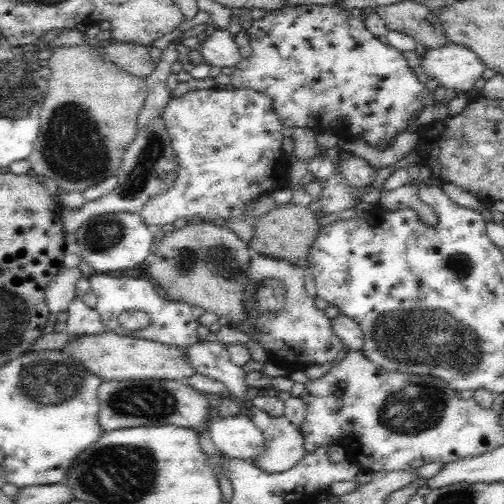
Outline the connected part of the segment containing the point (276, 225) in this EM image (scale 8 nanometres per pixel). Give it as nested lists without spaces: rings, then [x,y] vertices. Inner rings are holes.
[[[287,203],[277,206],[257,218],[251,226],[251,241],[247,242],[248,248],[256,254],[282,258],[296,265],[304,266],[306,252],[310,244],[316,240],[319,233],[314,224],[314,212],[305,206],[297,203]]]

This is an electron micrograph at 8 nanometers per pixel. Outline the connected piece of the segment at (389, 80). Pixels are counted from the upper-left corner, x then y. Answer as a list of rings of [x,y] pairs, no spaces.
[[[301,4],[298,6],[283,6],[278,10],[267,11],[260,19],[252,21],[246,25],[246,32],[252,48],[252,54],[244,60],[240,59],[238,64],[235,64],[230,77],[229,88],[240,90],[248,88],[250,90],[261,91],[262,94],[268,95],[272,99],[274,108],[282,122],[282,126],[290,128],[306,128],[312,130],[316,135],[323,134],[329,130],[336,135],[340,140],[348,141],[366,141],[368,146],[376,150],[386,150],[387,143],[396,136],[406,130],[408,122],[416,116],[414,111],[426,108],[431,104],[434,92],[430,93],[424,85],[422,85],[414,71],[407,65],[401,55],[401,52],[390,45],[385,45],[378,38],[374,38],[370,31],[365,29],[364,17],[360,16],[361,10],[342,10],[330,5],[313,5]]]

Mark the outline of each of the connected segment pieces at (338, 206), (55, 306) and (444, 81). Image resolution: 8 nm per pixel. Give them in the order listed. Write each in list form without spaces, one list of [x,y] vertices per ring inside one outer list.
[[[338,170],[334,172],[333,176],[322,183],[324,186],[323,196],[318,200],[320,204],[320,211],[324,214],[332,214],[332,212],[340,212],[351,208],[359,200],[353,200],[351,190],[354,187],[346,185],[344,178],[338,175]]]
[[[62,269],[46,285],[45,303],[49,312],[64,312],[74,300],[75,282],[82,277],[78,269]]]
[[[446,42],[440,48],[426,49],[419,59],[422,72],[430,80],[436,80],[438,87],[443,86],[446,90],[455,90],[461,93],[468,93],[485,69],[484,63],[472,50],[466,46],[458,46],[457,43]]]

